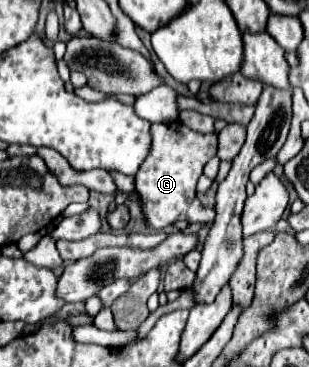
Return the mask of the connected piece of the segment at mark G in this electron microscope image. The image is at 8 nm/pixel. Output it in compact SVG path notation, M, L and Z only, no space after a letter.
M179 121L155 123L151 125L151 135L151 153L135 177L145 225L155 231L161 231L181 219L187 219L189 223L211 225L215 219L215 209L201 205L196 195L196 184L203 174L205 163L217 155L217 135L193 131Z

